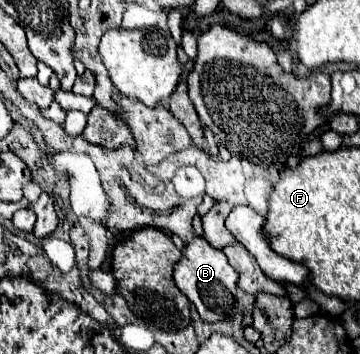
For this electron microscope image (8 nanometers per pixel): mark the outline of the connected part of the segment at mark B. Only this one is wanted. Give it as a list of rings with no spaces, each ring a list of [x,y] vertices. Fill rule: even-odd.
[[[192,237],[182,251],[182,259],[174,267],[174,281],[178,289],[194,303],[204,321],[230,319],[236,305],[236,281],[238,273],[230,267],[226,255],[214,249],[204,237]]]

